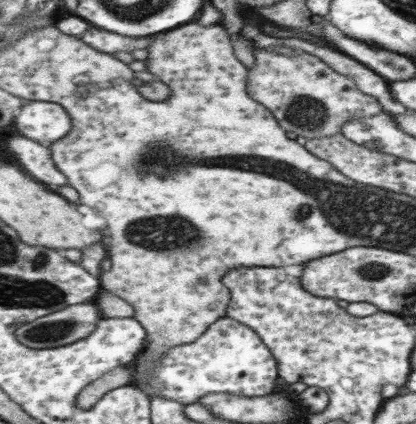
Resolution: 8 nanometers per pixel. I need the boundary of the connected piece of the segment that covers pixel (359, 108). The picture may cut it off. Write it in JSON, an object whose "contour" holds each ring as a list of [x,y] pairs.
{"contour":[[[254,48],[256,64],[249,70],[249,94],[273,112],[280,124],[305,140],[342,134],[343,123],[383,111],[374,97],[358,90],[354,80],[334,71],[308,52],[284,55],[271,49]]]}

